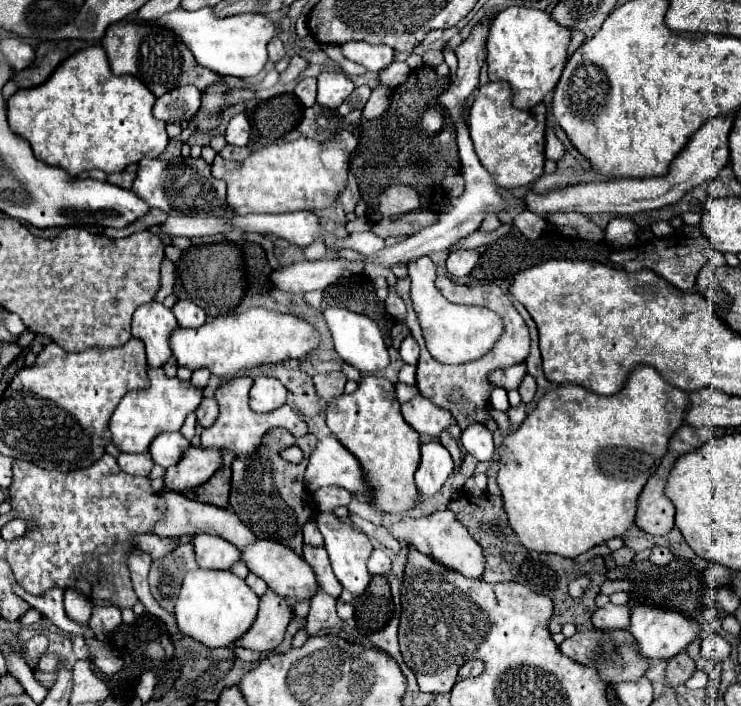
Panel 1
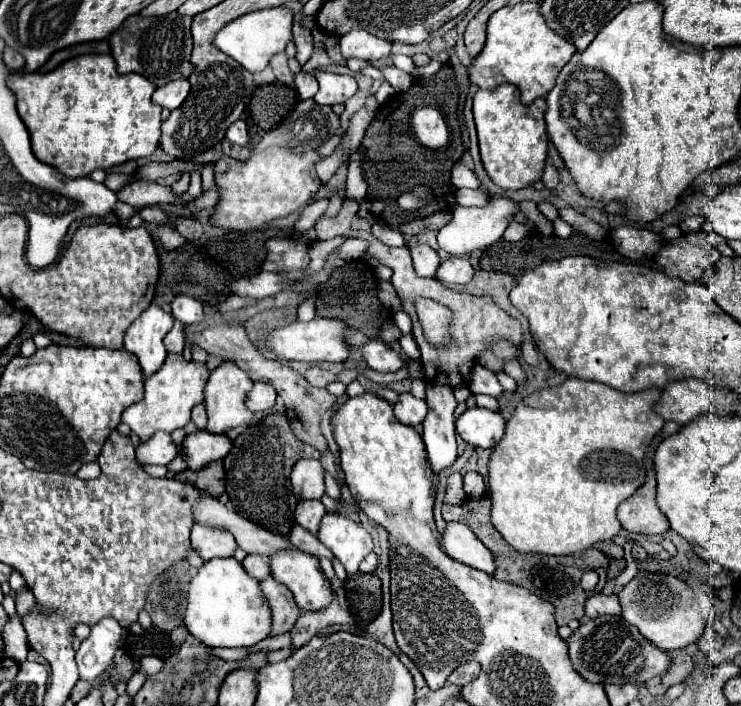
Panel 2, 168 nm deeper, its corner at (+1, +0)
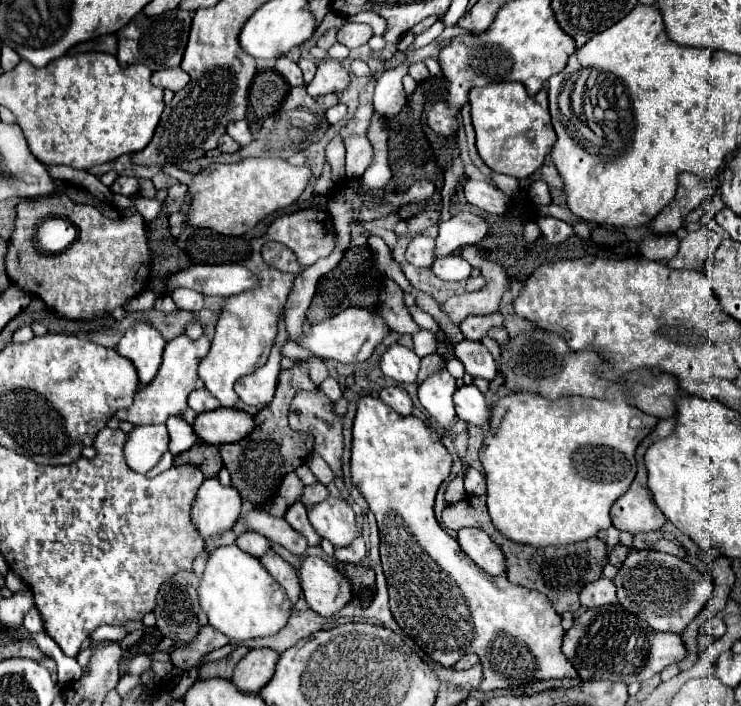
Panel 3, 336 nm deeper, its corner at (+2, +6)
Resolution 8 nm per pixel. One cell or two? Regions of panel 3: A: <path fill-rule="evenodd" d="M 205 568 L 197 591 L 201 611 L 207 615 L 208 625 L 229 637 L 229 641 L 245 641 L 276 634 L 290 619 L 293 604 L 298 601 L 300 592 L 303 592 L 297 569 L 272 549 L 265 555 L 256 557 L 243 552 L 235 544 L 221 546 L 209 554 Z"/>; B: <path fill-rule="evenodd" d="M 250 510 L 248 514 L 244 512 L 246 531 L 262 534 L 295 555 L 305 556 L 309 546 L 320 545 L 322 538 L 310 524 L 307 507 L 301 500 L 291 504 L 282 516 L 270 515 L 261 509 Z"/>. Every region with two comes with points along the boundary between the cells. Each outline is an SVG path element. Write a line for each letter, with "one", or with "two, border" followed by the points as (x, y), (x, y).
A: two, border (260, 557), (259, 561), (282, 588), (287, 598), (293, 603)
B: two, border (281, 516), (305, 537), (309, 545)

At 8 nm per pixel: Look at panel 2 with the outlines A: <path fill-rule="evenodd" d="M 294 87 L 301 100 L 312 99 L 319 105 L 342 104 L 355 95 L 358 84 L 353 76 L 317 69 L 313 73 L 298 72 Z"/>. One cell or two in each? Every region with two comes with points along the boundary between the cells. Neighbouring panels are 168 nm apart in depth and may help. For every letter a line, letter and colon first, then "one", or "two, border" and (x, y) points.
A: two, border (313, 72), (317, 82), (317, 90), (311, 98)

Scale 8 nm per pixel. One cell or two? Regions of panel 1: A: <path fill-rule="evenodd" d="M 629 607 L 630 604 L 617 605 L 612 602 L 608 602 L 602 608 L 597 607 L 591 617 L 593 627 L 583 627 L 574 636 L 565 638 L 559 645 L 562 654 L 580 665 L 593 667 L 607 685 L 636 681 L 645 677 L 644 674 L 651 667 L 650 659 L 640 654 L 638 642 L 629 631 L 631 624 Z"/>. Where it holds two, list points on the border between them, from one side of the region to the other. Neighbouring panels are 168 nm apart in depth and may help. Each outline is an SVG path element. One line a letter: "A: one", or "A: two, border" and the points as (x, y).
A: two, border (592, 627), (602, 630), (612, 628), (628, 629)

